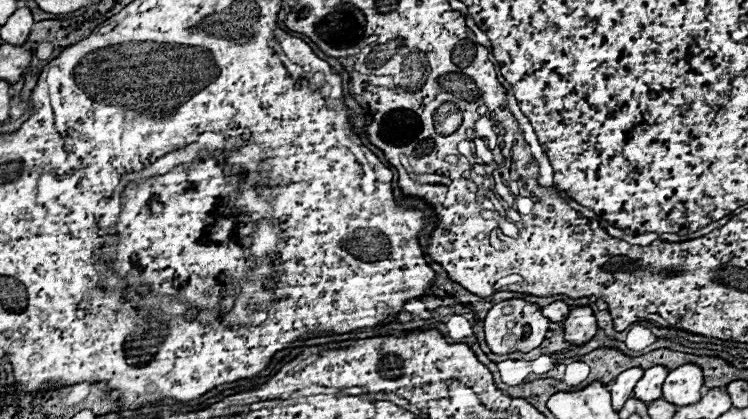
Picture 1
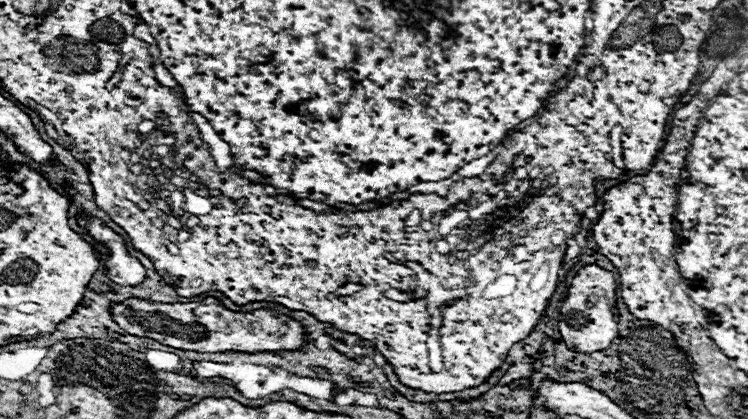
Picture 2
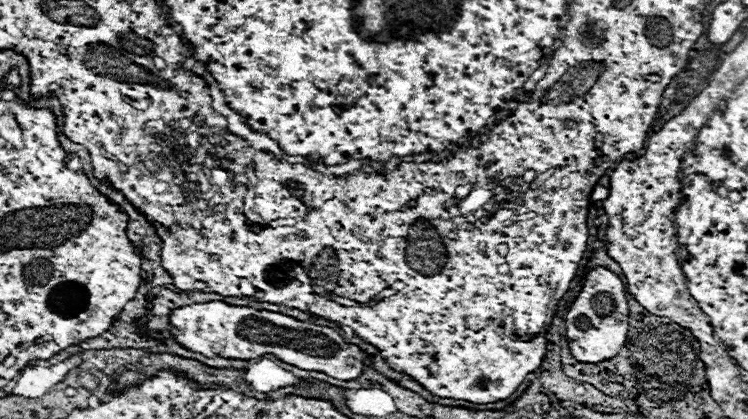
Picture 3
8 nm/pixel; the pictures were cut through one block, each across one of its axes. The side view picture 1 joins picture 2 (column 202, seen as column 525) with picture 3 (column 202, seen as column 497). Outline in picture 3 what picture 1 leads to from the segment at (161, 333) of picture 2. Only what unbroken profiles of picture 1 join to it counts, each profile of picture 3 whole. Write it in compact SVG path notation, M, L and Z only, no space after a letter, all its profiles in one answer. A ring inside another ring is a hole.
M226 302L192 304L172 312L170 316L174 338L192 352L204 356L240 358L250 360L262 354L276 354L280 360L298 366L302 370L324 372L338 380L356 380L368 366L370 354L360 350L360 346L346 342L336 330L326 326L316 326L312 322L300 322L292 316L254 310L248 306L230 306Z

